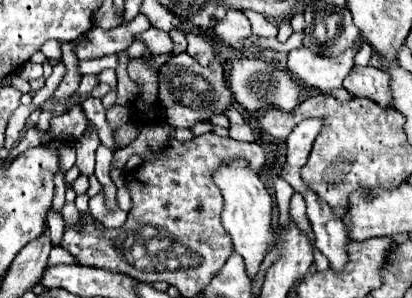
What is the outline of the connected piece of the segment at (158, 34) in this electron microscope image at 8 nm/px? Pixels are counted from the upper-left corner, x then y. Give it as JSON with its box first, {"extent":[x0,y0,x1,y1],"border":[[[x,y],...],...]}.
{"extent":[136,28,174,54],"border":[[[148,28],[144,34],[140,34],[136,38],[144,40],[146,46],[150,48],[150,52],[156,52],[156,54],[170,54],[174,50],[170,34],[164,30],[158,30],[158,28]]]}

